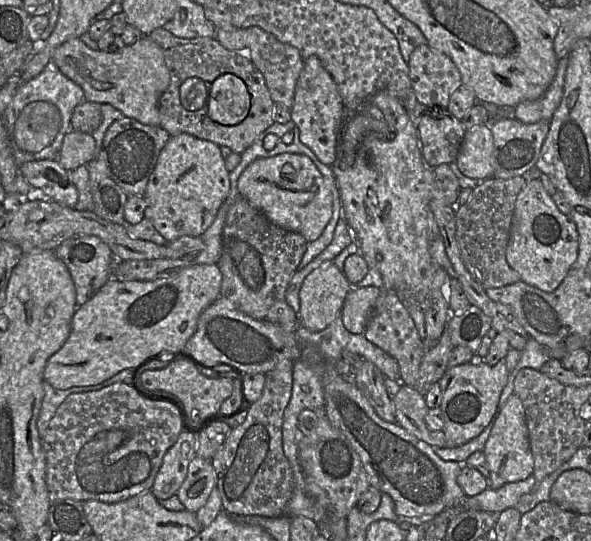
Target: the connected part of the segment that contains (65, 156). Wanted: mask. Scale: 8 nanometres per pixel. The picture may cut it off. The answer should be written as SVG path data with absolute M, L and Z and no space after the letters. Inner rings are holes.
M69 130L58 155L58 162L65 170L87 165L95 157L95 140L91 134Z

